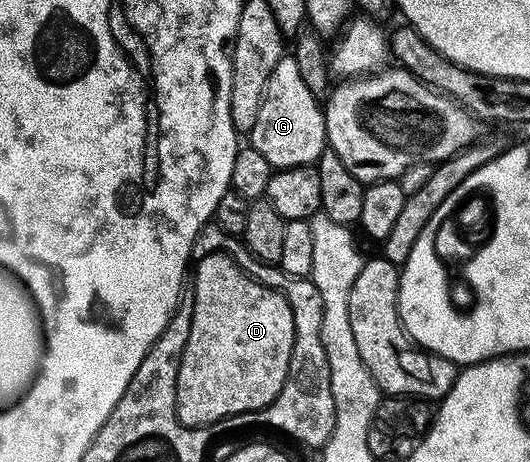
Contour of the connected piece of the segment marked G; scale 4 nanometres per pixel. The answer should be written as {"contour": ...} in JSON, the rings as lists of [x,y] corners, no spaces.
{"contour":[[[284,57],[281,61],[277,61],[276,67],[273,68],[273,73],[269,73],[269,81],[265,85],[265,93],[261,101],[261,113],[257,113],[257,125],[253,125],[253,129],[249,133],[249,143],[250,146],[257,149],[257,153],[261,153],[261,157],[265,157],[265,161],[269,161],[269,165],[273,169],[282,169],[284,167],[310,167],[318,164],[321,153],[328,150],[324,104],[321,102],[320,96],[314,95],[309,89],[309,85],[305,85],[305,80],[301,77],[301,69],[297,69],[297,61],[294,57]]]}

